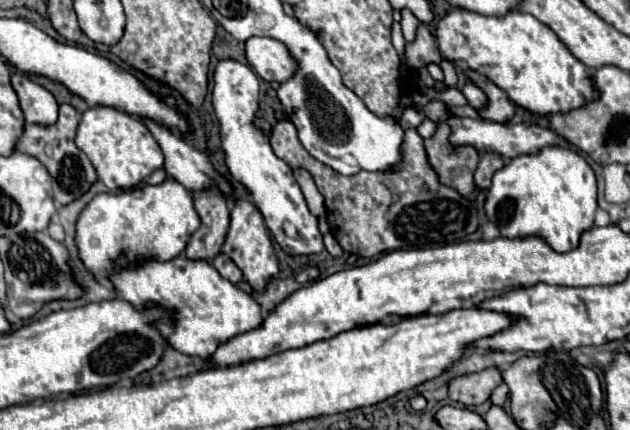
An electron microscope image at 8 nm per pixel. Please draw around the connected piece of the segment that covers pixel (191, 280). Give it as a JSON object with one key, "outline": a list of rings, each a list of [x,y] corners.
{"outline":[[[173,258],[167,262],[149,260],[131,268],[127,262],[121,262],[123,268],[111,276],[115,290],[135,308],[161,304],[175,312],[175,326],[169,324],[155,324],[159,332],[167,338],[169,346],[187,354],[199,356],[201,360],[211,360],[215,350],[229,342],[231,338],[261,328],[263,316],[261,306],[255,298],[229,280],[221,278],[219,272],[205,260],[187,260],[187,258]]]}

